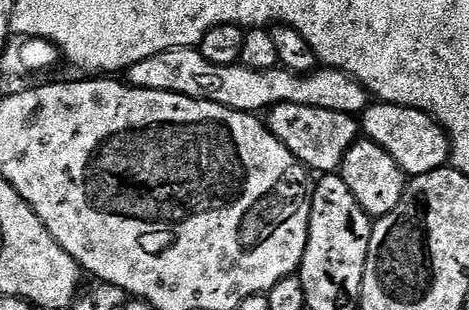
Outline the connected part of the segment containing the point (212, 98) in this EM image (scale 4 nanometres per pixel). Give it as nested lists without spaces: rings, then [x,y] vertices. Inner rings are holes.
[[[172,48],[169,52],[154,54],[142,62],[138,62],[132,68],[127,69],[126,80],[133,88],[173,92],[174,94],[189,96],[195,100],[214,102],[218,106],[226,106],[239,112],[250,112],[253,114],[260,114],[265,110],[270,110],[275,104],[318,106],[322,110],[338,110],[339,112],[360,114],[363,113],[370,103],[370,93],[353,76],[339,72],[337,68],[324,66],[314,72],[297,74],[295,72],[286,72],[279,66],[271,68],[269,72],[250,70],[240,64],[214,66],[214,62],[206,62],[206,58],[202,58],[202,54],[196,48]]]

